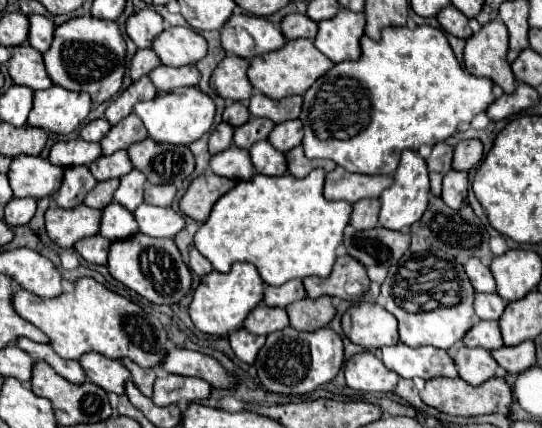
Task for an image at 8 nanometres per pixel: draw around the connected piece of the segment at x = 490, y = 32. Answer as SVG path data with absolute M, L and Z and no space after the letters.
M494 19L466 41L464 65L472 75L492 79L510 95L516 91L516 77L506 59L508 49L506 25L500 19Z

